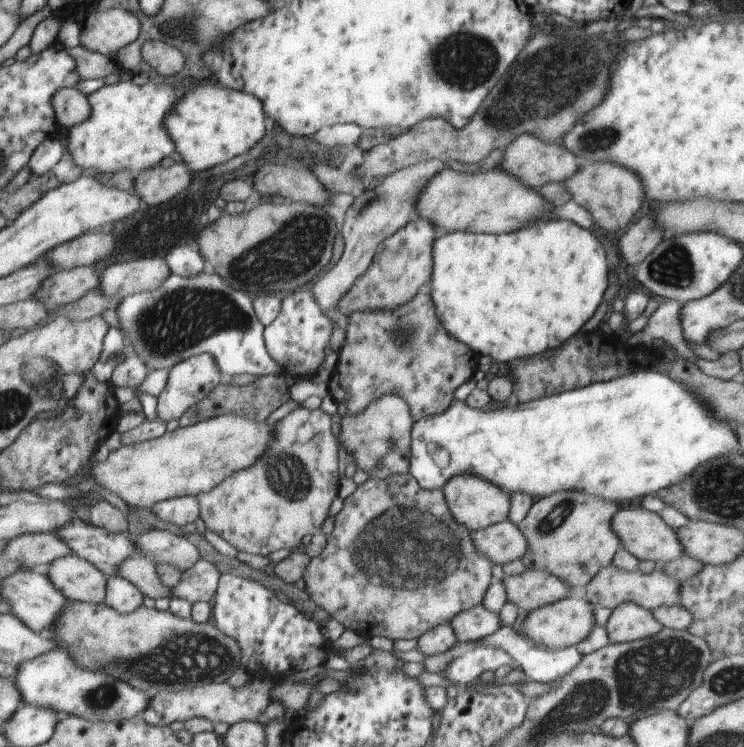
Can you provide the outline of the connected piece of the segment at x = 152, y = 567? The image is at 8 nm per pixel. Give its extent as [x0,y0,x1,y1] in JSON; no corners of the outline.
[116,552,172,598]

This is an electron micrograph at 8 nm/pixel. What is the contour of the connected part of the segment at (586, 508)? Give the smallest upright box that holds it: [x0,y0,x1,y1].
[518,492,621,588]

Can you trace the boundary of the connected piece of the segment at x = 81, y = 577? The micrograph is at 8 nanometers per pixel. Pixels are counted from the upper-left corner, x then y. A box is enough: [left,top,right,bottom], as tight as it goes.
[45,554,108,603]

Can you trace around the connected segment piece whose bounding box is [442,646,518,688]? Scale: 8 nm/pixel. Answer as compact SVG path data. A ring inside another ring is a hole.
M478 646L470 652L453 659L442 671L448 682L462 688L467 684L478 679L484 671L494 672L500 666L511 666L512 669L518 668L514 658L510 658L504 650L500 648L488 648Z

